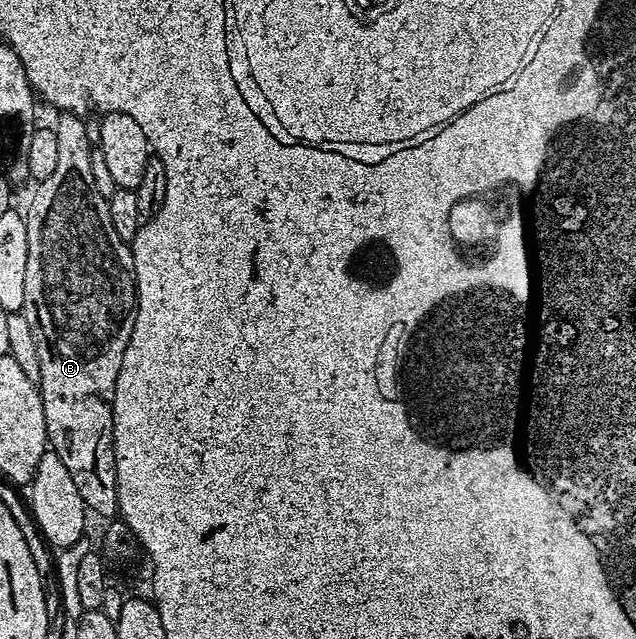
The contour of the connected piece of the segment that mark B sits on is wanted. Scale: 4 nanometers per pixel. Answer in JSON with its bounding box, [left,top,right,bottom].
[21,114,138,520]

